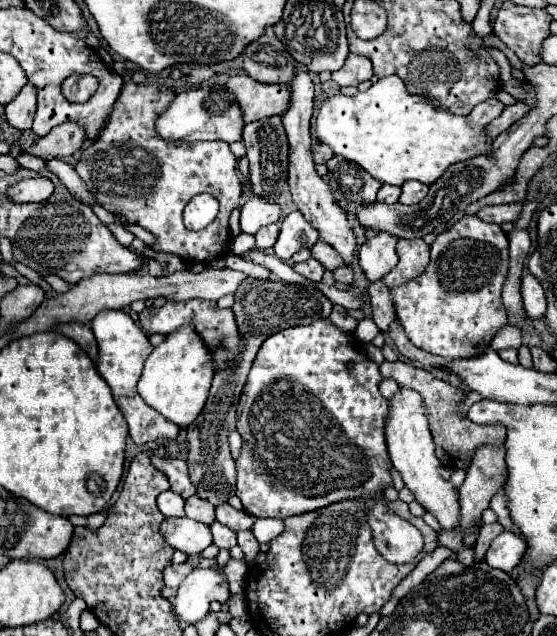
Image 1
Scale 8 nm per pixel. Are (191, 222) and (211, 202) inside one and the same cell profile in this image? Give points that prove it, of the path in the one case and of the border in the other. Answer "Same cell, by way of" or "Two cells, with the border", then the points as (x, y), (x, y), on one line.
Same cell, by way of (202, 213)

